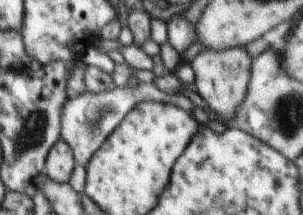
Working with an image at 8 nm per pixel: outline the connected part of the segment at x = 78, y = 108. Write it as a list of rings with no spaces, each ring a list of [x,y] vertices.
[[[138,83],[134,87],[118,87],[102,93],[86,91],[75,98],[67,98],[61,113],[60,135],[73,151],[75,163],[86,166],[102,143],[122,123],[122,120],[137,103],[157,101],[174,104],[193,114],[196,107],[184,94],[171,94],[160,91],[153,83]]]

